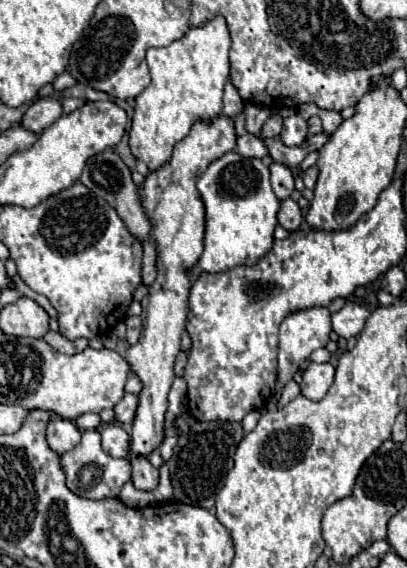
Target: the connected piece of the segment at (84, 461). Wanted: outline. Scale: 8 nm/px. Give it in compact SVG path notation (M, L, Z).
M84 431L80 443L60 457L60 465L62 465L62 471L66 473L66 487L82 499L94 499L94 501L116 499L122 485L130 481L128 459L116 459L104 453L104 449L100 447L98 431Z

